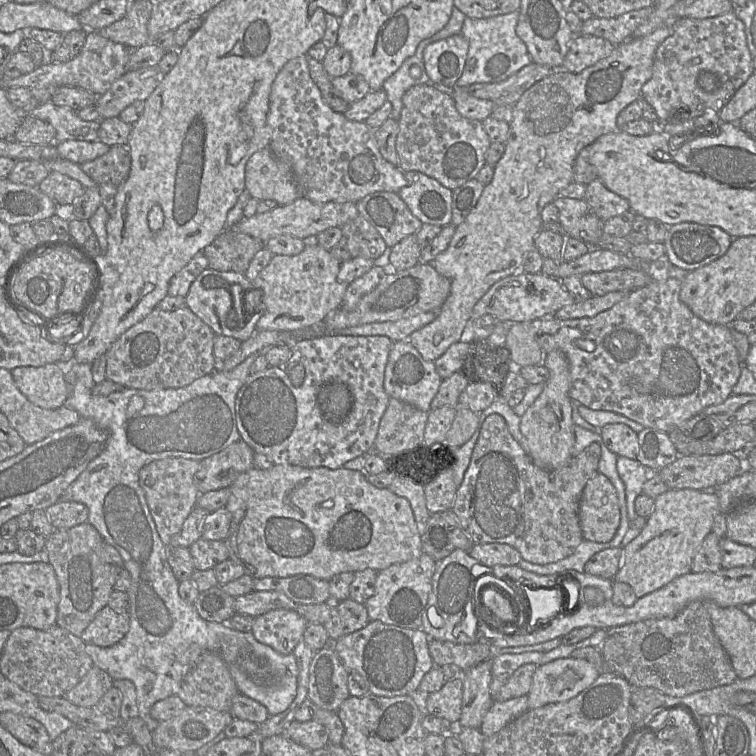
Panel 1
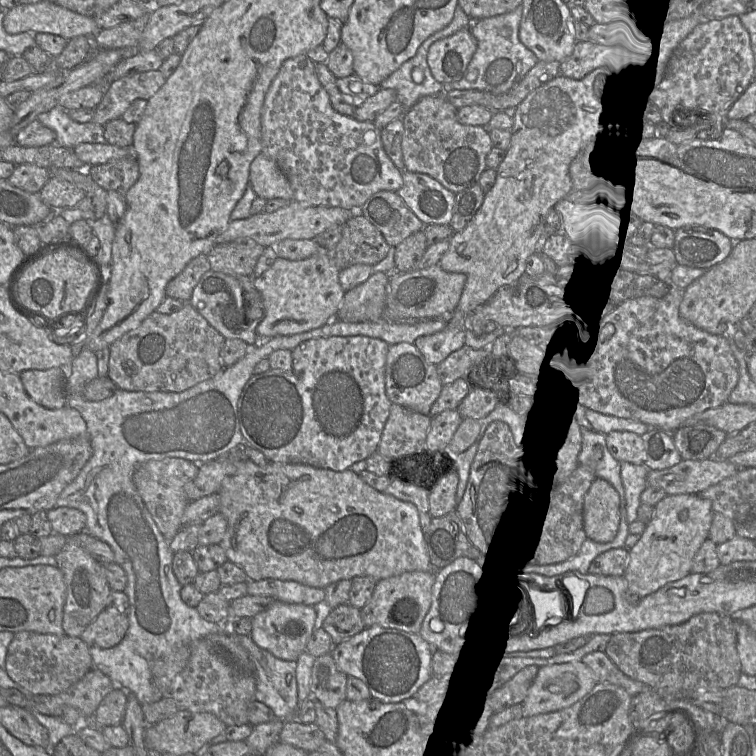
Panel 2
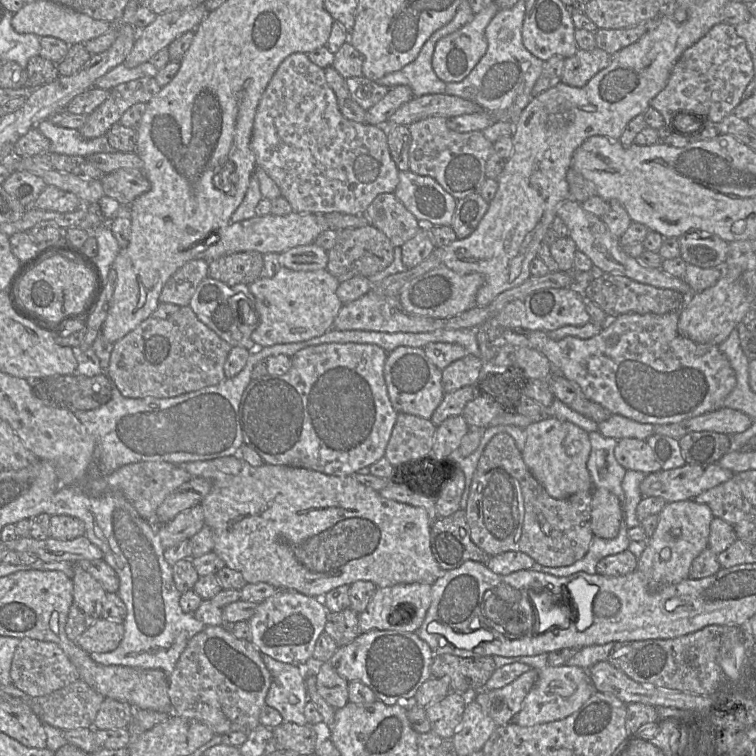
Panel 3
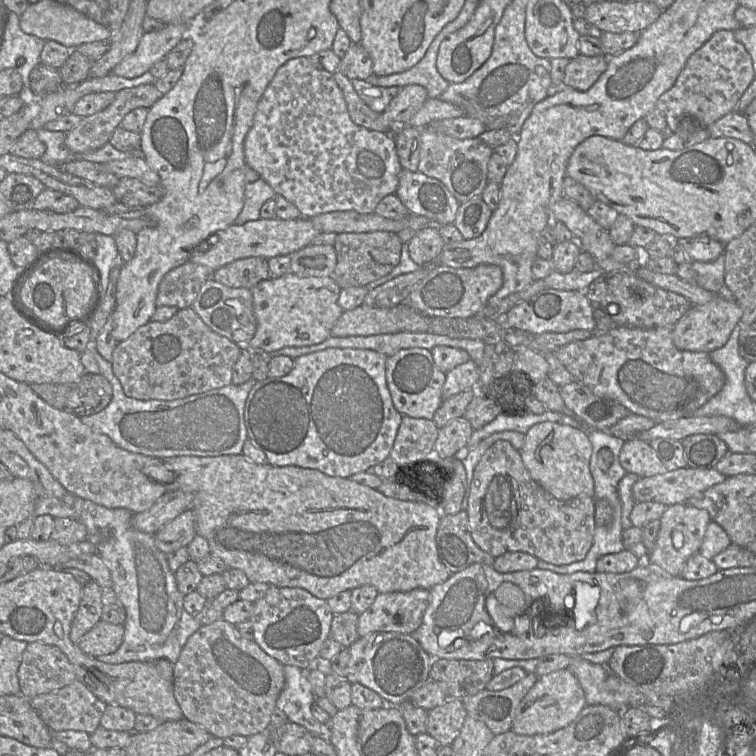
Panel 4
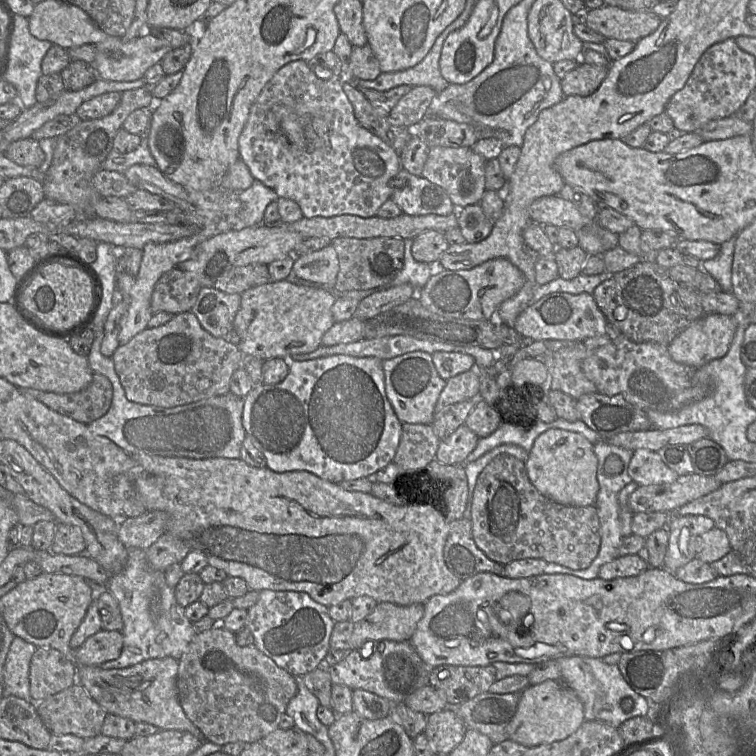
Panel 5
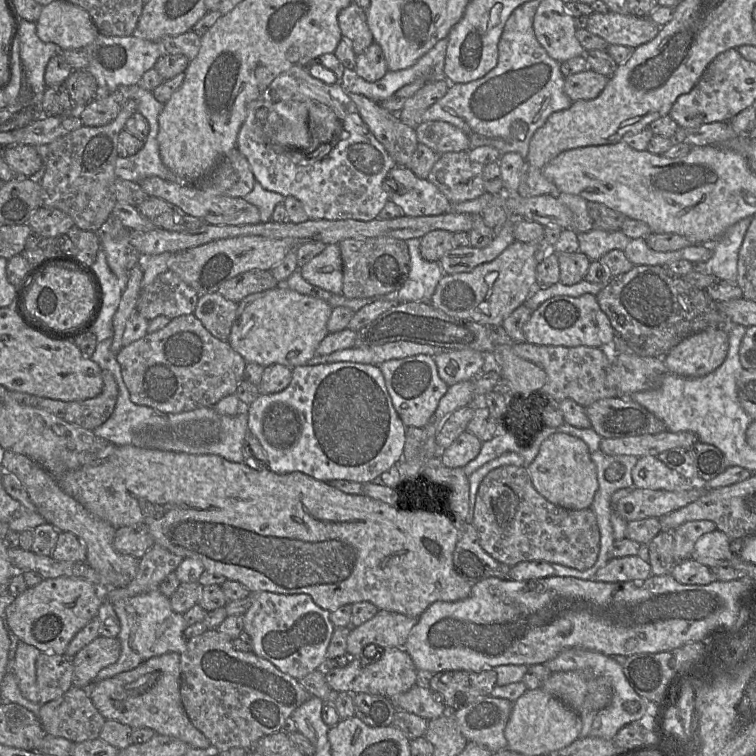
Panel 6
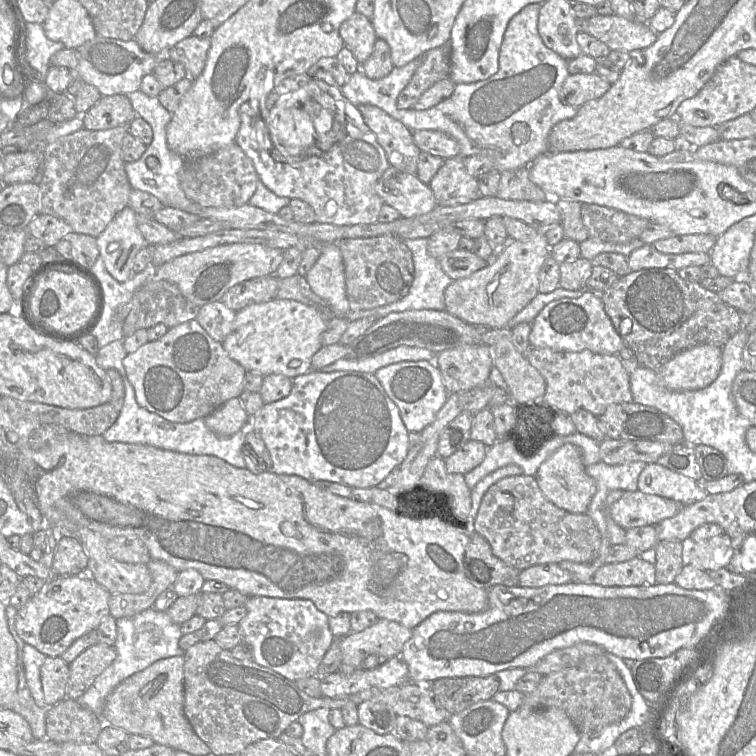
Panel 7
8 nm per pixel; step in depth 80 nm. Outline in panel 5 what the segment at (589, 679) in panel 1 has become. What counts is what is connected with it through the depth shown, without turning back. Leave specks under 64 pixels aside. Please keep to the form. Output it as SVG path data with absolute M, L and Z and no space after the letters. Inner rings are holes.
M546 680L529 685L519 697L516 712L508 725L508 738L526 747L561 741L585 721L584 707L576 693L562 680Z

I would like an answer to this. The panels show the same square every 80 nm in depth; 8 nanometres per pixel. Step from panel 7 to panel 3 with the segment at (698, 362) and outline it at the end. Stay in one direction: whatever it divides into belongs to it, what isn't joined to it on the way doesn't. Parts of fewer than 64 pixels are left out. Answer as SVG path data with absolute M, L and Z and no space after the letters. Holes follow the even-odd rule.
M722 273L715 285L685 299L679 314L678 332L697 343L720 345L743 320L750 308L747 290L741 285L741 279L730 279L726 273Z

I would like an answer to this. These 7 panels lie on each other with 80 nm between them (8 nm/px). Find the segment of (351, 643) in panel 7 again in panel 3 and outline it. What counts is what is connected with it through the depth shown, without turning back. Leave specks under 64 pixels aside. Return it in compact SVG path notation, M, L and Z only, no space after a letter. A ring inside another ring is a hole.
M408 583L378 587L367 608L359 614L360 634L370 630L417 631L431 603L431 586L425 583Z

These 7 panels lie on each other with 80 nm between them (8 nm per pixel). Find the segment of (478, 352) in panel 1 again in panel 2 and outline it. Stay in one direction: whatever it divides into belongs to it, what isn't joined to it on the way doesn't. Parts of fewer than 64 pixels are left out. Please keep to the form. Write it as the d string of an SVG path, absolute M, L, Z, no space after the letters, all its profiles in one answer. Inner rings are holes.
M488 355L472 366L467 380L474 387L494 392L499 402L508 404L510 387L520 370L509 356L495 357Z

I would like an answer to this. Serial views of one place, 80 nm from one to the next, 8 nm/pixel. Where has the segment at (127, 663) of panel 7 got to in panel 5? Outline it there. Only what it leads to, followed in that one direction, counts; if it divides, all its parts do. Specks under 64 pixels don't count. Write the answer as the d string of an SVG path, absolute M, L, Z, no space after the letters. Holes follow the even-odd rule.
M128 548L125 568L118 574L109 577L107 589L119 603L123 618L123 647L120 656L115 660L102 663L103 669L126 668L147 659L173 657L180 659L188 644L195 636L193 623L186 617L185 608L176 600L175 591L165 578L165 572L153 569L146 558L146 551L140 548Z

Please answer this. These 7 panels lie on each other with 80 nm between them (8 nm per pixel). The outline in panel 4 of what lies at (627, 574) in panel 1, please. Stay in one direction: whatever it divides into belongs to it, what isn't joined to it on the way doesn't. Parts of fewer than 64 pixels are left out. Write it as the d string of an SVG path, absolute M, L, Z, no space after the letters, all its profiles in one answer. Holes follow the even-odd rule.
M687 503L668 506L660 518L660 529L654 549L643 562L658 567L672 576L680 576L681 571L690 556L699 552L709 523L712 521L709 513Z

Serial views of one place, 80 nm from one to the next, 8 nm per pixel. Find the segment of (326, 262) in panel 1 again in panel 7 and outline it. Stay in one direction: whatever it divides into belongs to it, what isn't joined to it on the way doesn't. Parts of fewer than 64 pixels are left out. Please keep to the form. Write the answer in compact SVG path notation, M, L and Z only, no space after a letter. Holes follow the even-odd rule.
M275 298L264 303L247 305L236 312L233 324L222 345L229 357L246 371L260 373L262 376L282 374L291 379L311 370L314 354L322 347L322 334L328 321L313 306L296 300Z

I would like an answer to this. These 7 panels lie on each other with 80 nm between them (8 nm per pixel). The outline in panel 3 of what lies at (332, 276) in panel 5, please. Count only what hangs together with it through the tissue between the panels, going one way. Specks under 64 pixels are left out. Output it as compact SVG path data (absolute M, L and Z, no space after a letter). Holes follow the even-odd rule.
M315 243L296 246L279 254L283 267L294 271L327 269L328 253Z

